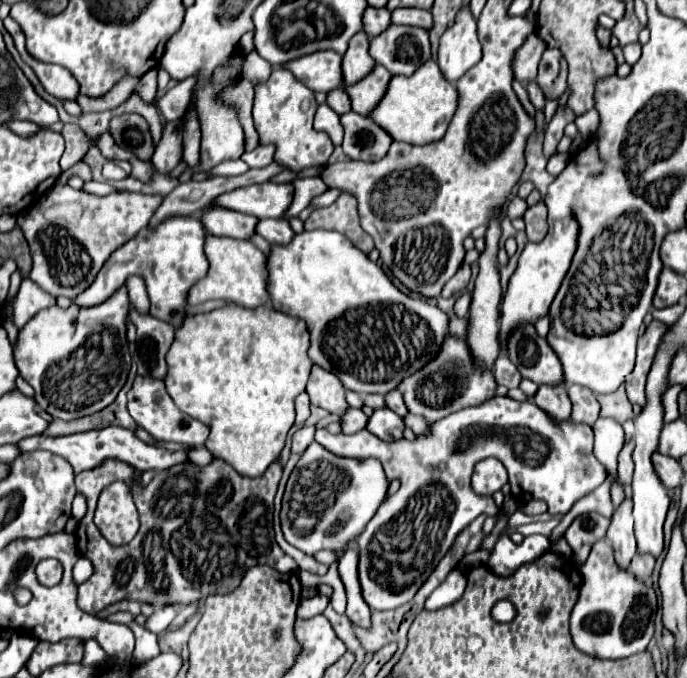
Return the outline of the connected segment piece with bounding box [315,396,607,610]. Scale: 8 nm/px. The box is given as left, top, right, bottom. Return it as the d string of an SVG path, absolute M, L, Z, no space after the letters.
M495 396L481 406L459 410L439 422L429 426L429 432L415 436L413 440L401 438L393 442L379 440L369 430L355 434L331 434L329 430L317 430L315 440L337 456L347 458L379 458L389 480L399 478L401 488L397 494L389 496L385 504L385 520L371 520L365 532L359 536L359 556L361 556L361 594L371 610L393 610L409 602L421 584L429 578L437 562L455 542L457 534L471 524L479 514L495 516L499 508L491 496L477 496L471 488L473 466L489 456L499 458L507 472L509 484L513 484L513 496L521 502L543 500L551 515L565 515L571 506L593 492L607 478L605 466L593 454L593 428L587 424L577 424L571 420L555 422L545 410L535 408L531 400L517 402L509 396Z

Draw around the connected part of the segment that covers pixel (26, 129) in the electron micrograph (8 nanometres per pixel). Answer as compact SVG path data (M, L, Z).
M17 120L7 122L7 126L9 126L9 130L13 130L19 136L31 136L31 134L35 134L39 130L39 126L31 124L31 122L17 122Z

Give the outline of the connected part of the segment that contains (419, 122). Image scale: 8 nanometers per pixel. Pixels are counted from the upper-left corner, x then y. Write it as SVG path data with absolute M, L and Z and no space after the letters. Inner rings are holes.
M427 60L425 64L421 64L421 68L417 68L417 72L413 72L413 76L391 76L385 96L367 116L373 122L381 124L381 128L385 128L385 132L389 132L393 140L401 140L407 144L429 144L441 140L447 124L455 114L455 108L455 86L443 78L439 66L433 60Z

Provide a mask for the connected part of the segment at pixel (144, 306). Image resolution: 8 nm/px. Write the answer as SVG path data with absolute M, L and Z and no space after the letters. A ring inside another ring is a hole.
M129 276L127 282L125 282L125 288L127 288L127 294L129 294L129 300L133 302L133 306L147 314L149 312L149 298L147 298L147 292L145 292L145 284L139 276Z

